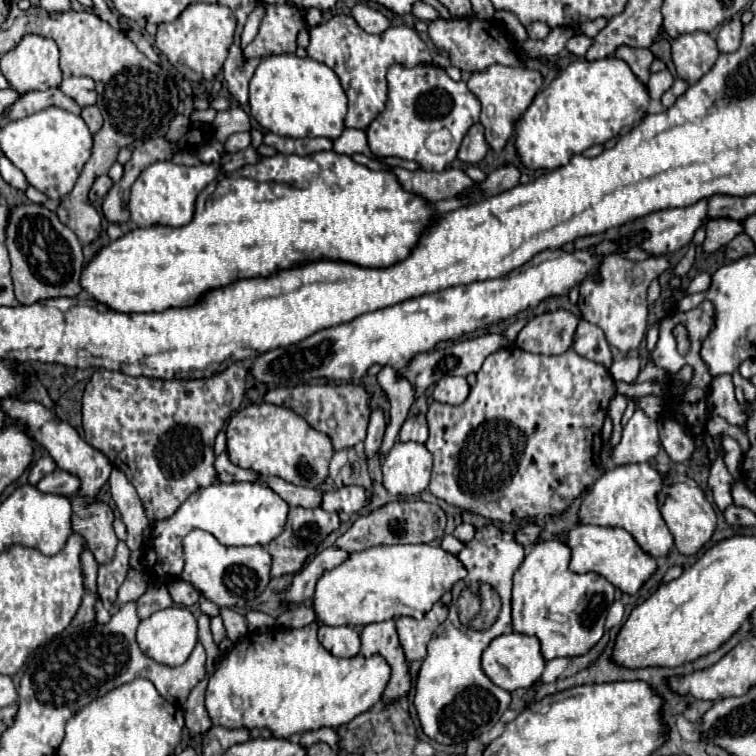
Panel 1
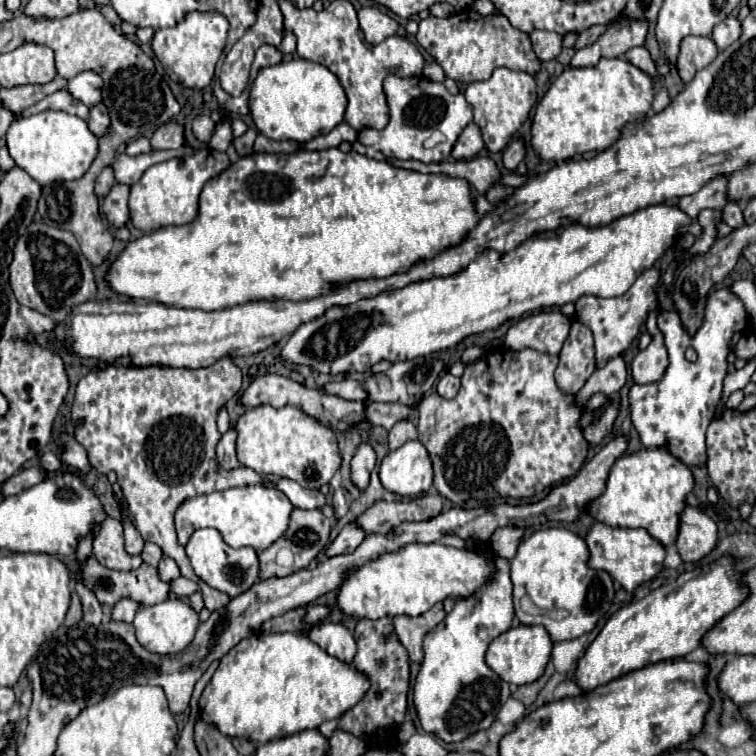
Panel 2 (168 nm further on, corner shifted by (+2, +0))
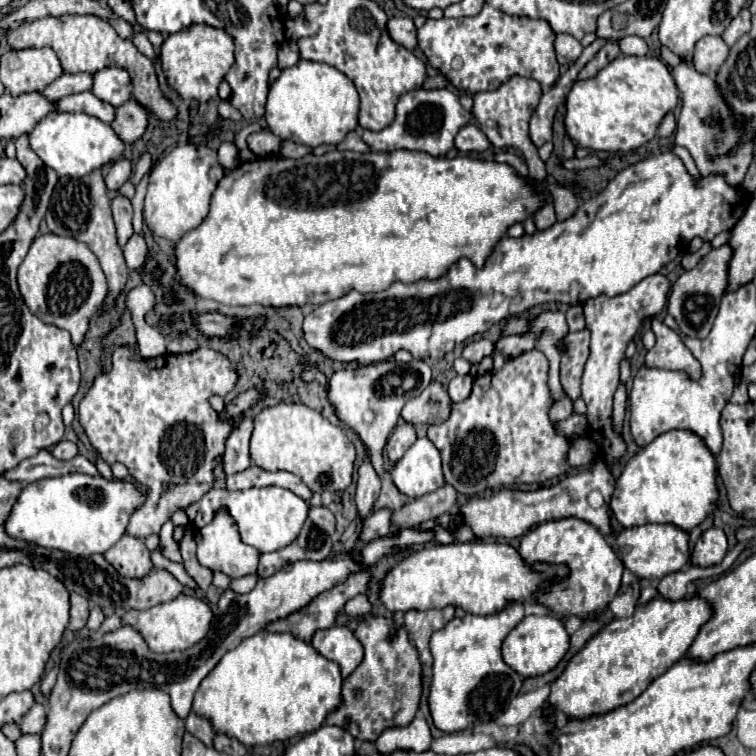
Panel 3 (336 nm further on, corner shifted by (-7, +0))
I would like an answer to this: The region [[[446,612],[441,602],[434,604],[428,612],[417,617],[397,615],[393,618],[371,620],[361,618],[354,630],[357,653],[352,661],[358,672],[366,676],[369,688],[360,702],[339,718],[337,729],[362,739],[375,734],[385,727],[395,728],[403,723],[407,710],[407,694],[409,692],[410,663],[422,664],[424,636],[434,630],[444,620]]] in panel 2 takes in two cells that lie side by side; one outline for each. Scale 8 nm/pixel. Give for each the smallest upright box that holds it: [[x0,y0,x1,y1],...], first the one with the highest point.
[[392,602,445,664],[337,617,410,739]]

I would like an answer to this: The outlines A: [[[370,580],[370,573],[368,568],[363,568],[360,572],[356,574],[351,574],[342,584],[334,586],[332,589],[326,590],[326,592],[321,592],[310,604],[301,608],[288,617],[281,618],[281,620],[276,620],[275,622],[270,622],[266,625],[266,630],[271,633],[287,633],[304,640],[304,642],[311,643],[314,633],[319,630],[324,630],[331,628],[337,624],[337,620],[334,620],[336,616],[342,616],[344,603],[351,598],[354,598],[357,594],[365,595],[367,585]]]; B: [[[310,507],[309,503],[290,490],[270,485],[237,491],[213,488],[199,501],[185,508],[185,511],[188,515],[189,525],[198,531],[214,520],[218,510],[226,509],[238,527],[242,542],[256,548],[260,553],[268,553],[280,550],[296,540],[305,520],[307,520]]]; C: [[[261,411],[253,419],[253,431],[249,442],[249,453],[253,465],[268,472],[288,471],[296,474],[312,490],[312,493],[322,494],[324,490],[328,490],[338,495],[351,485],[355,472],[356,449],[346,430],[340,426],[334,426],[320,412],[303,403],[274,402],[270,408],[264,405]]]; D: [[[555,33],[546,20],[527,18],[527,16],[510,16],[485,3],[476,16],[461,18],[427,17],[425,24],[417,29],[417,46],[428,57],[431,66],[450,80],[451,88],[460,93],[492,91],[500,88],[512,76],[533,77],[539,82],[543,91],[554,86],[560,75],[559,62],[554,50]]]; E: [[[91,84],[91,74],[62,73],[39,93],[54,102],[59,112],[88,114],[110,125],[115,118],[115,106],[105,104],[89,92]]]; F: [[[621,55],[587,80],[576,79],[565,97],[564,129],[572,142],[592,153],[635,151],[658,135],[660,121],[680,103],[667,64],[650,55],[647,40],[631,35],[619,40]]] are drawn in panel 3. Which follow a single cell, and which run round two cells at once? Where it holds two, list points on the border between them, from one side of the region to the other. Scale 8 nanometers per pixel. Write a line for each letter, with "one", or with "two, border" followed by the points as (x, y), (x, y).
A: one
B: one
C: one
D: one
E: two, border (88, 91), (69, 93), (54, 102)
F: two, border (649, 54), (642, 56), (621, 55)

